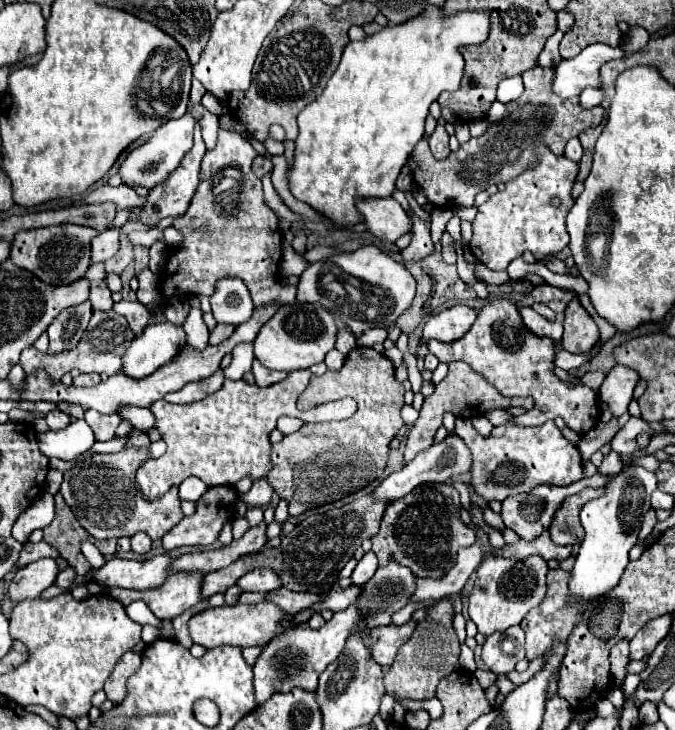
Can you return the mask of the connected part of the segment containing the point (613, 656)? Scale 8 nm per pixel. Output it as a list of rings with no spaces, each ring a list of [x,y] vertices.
[[[618,641],[610,649],[610,671],[620,683],[626,677],[626,665],[628,665],[628,641]]]

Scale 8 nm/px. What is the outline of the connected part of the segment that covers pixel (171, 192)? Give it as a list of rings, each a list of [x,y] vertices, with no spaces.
[[[200,125],[194,127],[194,147],[180,161],[178,169],[168,177],[168,181],[156,185],[150,191],[150,199],[144,207],[144,221],[156,223],[164,217],[178,217],[186,213],[198,183],[200,183],[200,161],[206,153],[206,145],[200,135]]]

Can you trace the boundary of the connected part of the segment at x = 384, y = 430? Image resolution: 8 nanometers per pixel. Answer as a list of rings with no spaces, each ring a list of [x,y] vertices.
[[[356,347],[348,353],[346,363],[340,371],[326,371],[324,375],[312,375],[306,391],[298,397],[299,410],[310,410],[320,404],[331,400],[340,400],[344,397],[352,397],[358,403],[358,411],[344,421],[328,421],[328,423],[304,423],[296,433],[284,435],[280,443],[272,447],[270,461],[272,469],[268,471],[266,479],[272,485],[272,489],[282,497],[290,501],[290,515],[300,515],[312,507],[338,501],[354,491],[364,489],[366,485],[380,479],[386,461],[388,461],[388,445],[396,437],[396,433],[404,427],[404,421],[400,417],[400,409],[404,405],[404,385],[396,381],[394,377],[394,365],[390,359],[386,359],[382,353],[366,347]]]

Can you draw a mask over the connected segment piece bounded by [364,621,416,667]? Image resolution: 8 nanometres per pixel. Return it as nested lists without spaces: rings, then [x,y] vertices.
[[[408,621],[406,625],[386,625],[386,627],[376,627],[368,633],[364,633],[364,637],[370,639],[370,647],[372,647],[372,657],[378,665],[386,667],[392,665],[396,651],[400,649],[400,645],[404,645],[412,631],[414,631],[416,621]]]

